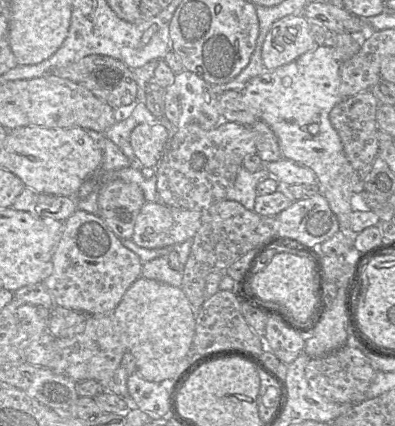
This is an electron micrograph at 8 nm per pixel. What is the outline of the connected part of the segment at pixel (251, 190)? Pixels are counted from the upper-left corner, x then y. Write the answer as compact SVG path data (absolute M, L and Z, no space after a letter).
M264 164L260 170L254 173L247 171L242 166L237 173L234 183L229 188L226 199L239 202L246 209L253 211L255 200L258 196L257 185L260 180L267 178L276 177L267 170Z

